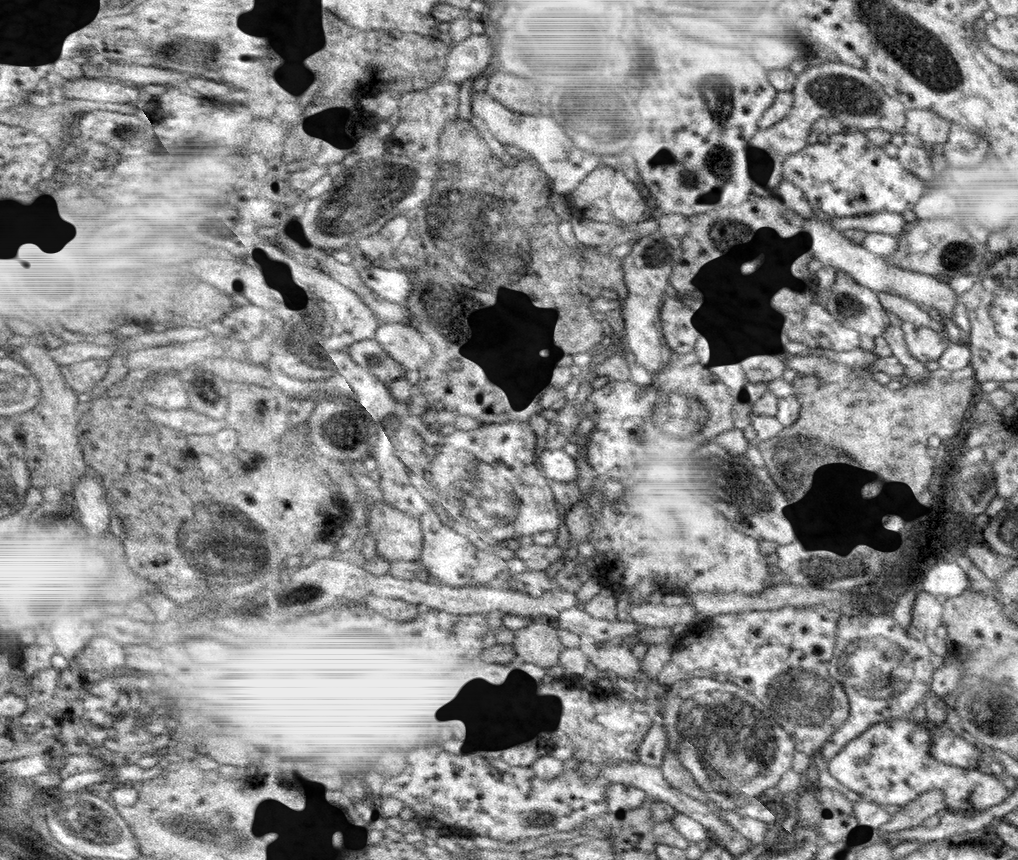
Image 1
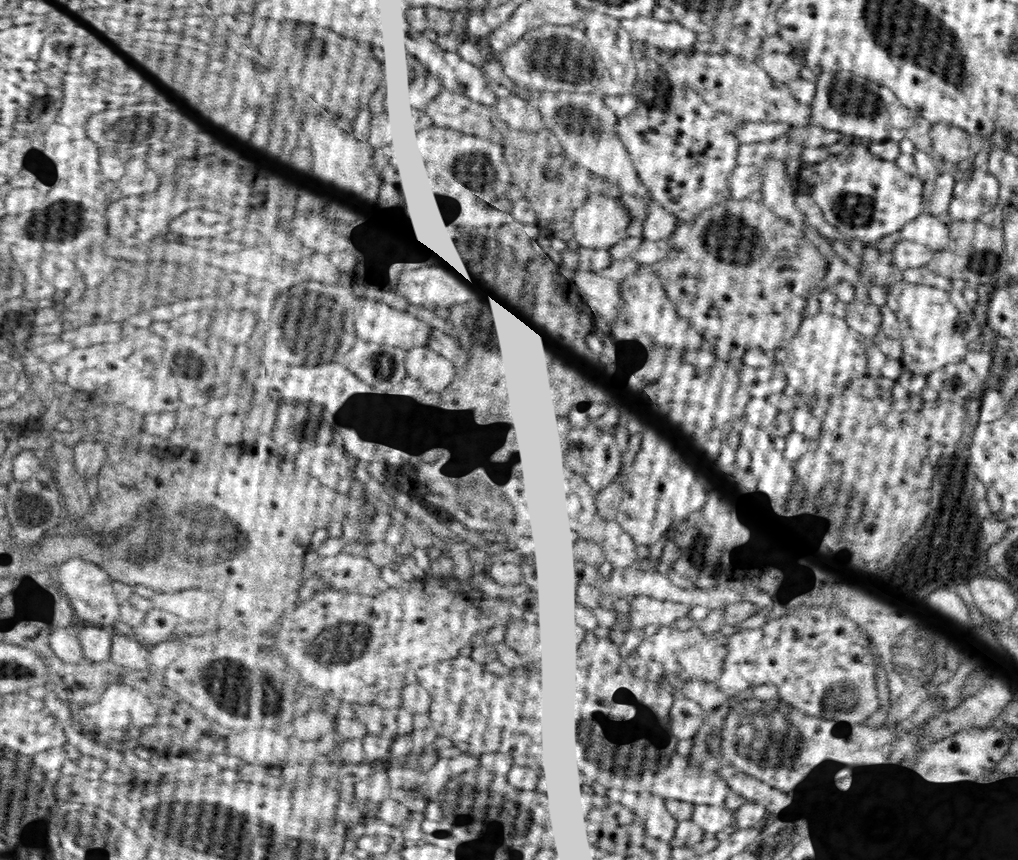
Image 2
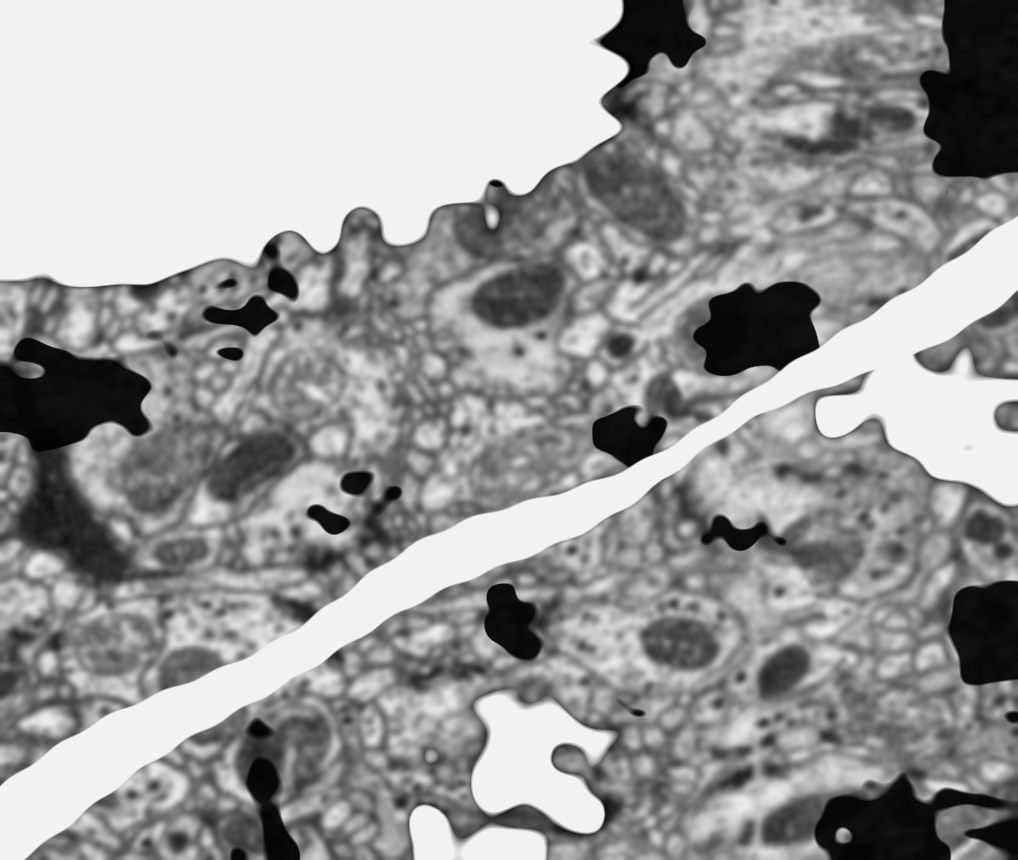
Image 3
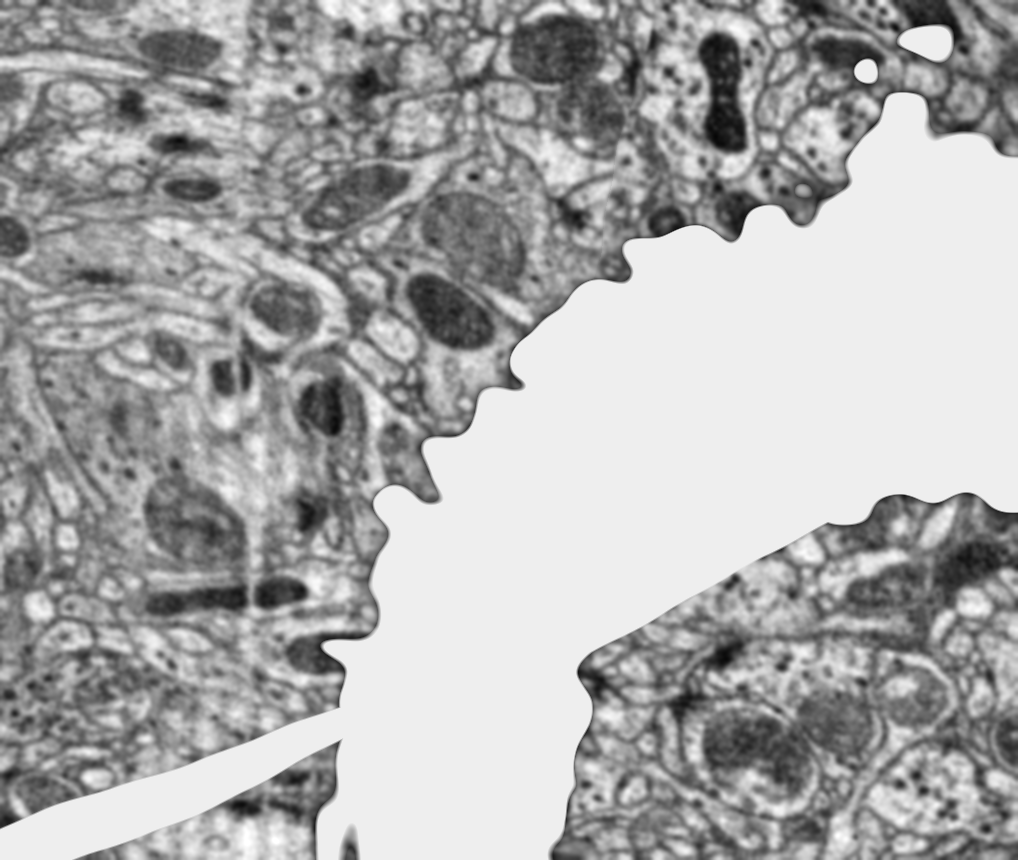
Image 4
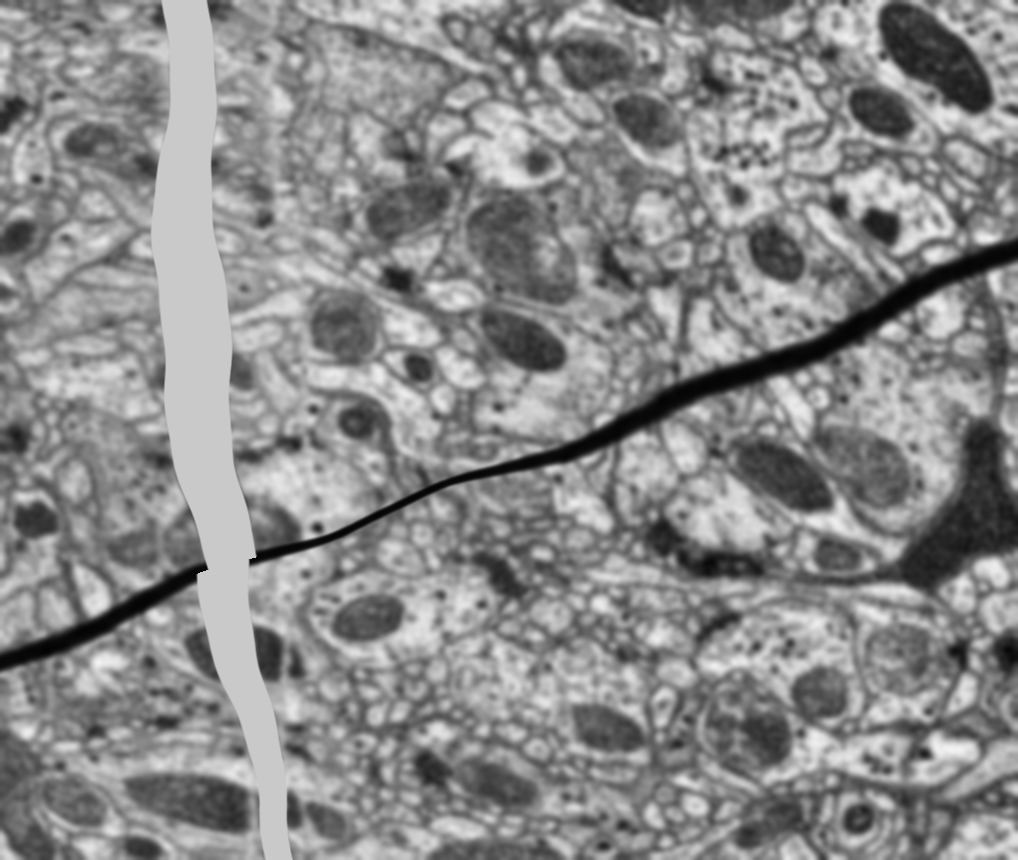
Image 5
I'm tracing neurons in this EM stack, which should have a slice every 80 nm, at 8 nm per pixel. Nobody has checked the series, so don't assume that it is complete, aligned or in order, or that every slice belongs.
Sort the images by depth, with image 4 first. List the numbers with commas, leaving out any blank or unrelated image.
4, 1, 3, 5, 2

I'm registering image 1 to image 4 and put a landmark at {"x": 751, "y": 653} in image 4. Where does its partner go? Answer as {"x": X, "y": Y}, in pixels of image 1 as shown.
{"x": 721, "y": 628}

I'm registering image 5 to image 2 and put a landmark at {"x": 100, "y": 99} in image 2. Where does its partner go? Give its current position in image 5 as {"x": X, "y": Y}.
{"x": 71, "y": 110}

